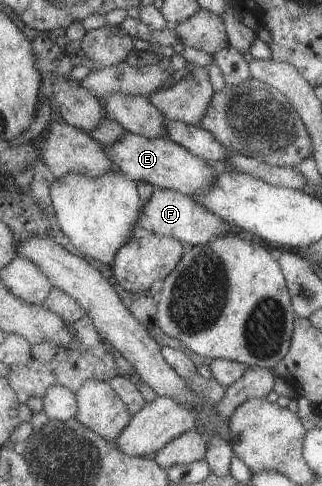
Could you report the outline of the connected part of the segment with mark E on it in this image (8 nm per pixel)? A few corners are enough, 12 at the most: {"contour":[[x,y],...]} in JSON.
{"contour":[[124,132],[101,148],[135,182],[187,196],[214,169],[166,137]]}

